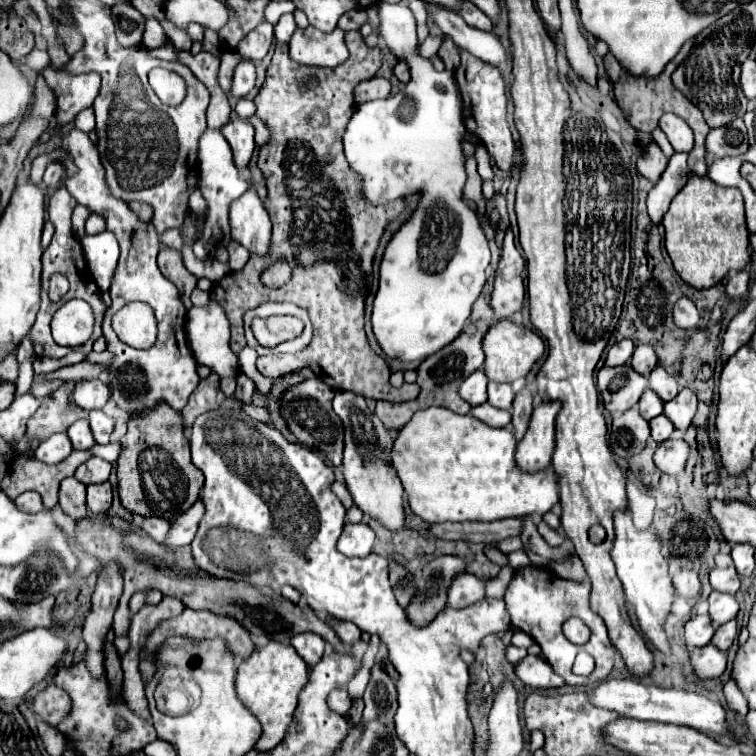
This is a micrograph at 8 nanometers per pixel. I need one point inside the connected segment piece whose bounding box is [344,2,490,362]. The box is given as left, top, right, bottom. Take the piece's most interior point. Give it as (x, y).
(408, 143)

